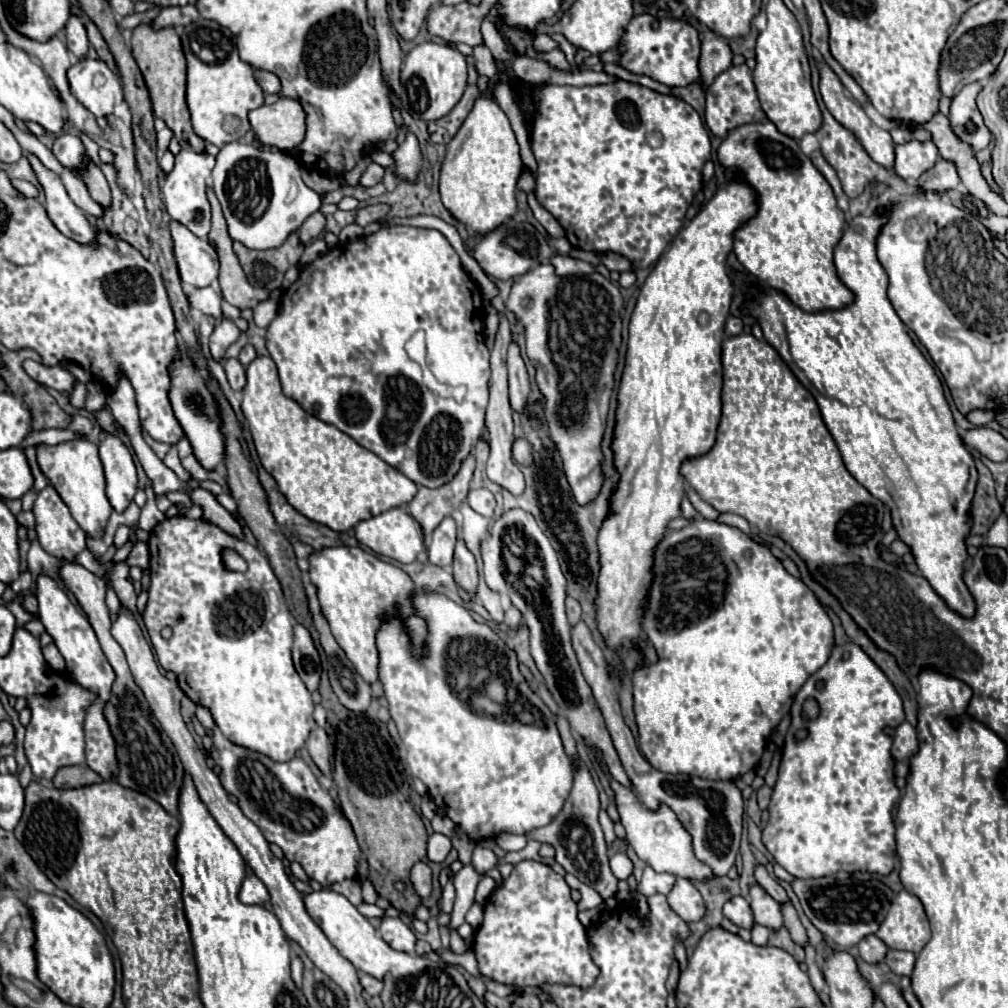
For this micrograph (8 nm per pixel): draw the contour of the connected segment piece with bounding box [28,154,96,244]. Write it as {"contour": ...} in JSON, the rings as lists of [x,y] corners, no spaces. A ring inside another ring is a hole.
{"contour":[[[28,154],[28,158],[30,158],[34,172],[38,174],[38,182],[44,188],[46,212],[48,212],[50,220],[54,222],[54,226],[76,242],[82,242],[82,244],[92,242],[96,236],[96,228],[90,226],[86,216],[82,214],[82,210],[70,200],[60,178],[54,172],[50,172],[48,168],[44,168],[42,162],[34,154]]]}

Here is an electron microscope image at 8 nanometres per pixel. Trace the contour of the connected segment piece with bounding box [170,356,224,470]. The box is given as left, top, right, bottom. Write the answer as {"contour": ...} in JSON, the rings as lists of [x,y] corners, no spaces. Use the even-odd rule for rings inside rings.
{"contour":[[[184,356],[182,362],[176,362],[170,368],[170,374],[174,374],[170,402],[180,426],[184,428],[184,434],[190,440],[200,464],[208,470],[218,470],[220,466],[224,466],[224,440],[220,434],[220,416],[218,416],[218,406],[214,402],[214,396],[206,388],[202,374],[198,374],[198,368],[190,362],[190,358]]]}

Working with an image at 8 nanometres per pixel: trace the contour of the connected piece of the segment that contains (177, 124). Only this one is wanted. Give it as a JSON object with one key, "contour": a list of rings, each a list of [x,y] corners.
{"contour":[[[148,24],[134,28],[132,54],[138,62],[138,68],[146,80],[148,90],[150,90],[154,114],[162,116],[162,120],[174,132],[174,136],[180,140],[180,144],[184,144],[182,148],[204,154],[206,142],[194,134],[192,122],[190,122],[190,112],[186,106],[186,58],[182,54],[180,38],[174,32],[174,28],[152,30],[152,26],[148,26]]]}

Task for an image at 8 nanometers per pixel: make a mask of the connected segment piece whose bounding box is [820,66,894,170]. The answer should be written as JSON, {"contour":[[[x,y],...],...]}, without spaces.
{"contour":[[[820,66],[820,94],[822,94],[822,100],[824,100],[826,108],[830,110],[830,114],[832,114],[846,130],[850,130],[850,132],[856,136],[856,140],[862,144],[862,148],[866,150],[866,154],[868,154],[874,162],[882,164],[886,170],[892,170],[892,166],[894,166],[894,142],[892,142],[890,134],[888,134],[886,130],[878,128],[878,126],[866,116],[866,112],[864,112],[864,108],[862,108],[860,104],[856,104],[856,102],[850,100],[848,96],[844,96],[844,86],[840,84],[838,76],[836,76],[830,68],[826,68],[826,66]]]}

